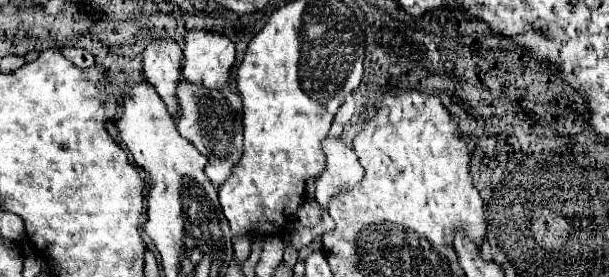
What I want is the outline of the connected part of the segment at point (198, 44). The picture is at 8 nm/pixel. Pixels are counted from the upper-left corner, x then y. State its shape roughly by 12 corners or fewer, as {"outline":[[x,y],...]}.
{"outline":[[186,31],[184,79],[228,85],[236,47],[226,35]]}

